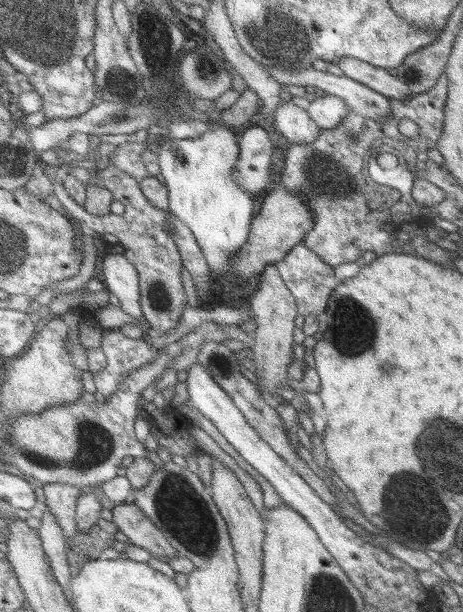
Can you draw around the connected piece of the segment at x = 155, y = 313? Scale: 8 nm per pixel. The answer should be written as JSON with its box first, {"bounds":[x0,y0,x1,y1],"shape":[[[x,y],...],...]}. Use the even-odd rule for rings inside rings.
{"bounds":[40,162,187,334],"shape":[[[40,162],[40,165],[51,180],[54,187],[54,196],[63,206],[63,210],[68,212],[73,219],[79,221],[85,232],[91,230],[91,232],[97,232],[99,235],[113,234],[117,238],[118,244],[123,247],[122,256],[125,256],[127,261],[137,269],[139,302],[141,302],[143,318],[151,326],[152,333],[167,334],[167,332],[171,332],[177,326],[186,307],[187,294],[183,289],[181,275],[183,262],[181,262],[179,252],[170,238],[171,234],[168,228],[171,228],[171,222],[169,222],[169,216],[167,216],[168,210],[155,208],[141,193],[139,181],[131,178],[131,176],[126,176],[109,164],[105,170],[99,171],[98,186],[109,190],[113,194],[114,200],[119,200],[123,204],[125,212],[123,215],[112,212],[103,216],[89,214],[64,191],[61,179],[57,178],[57,168],[44,162]]]}

